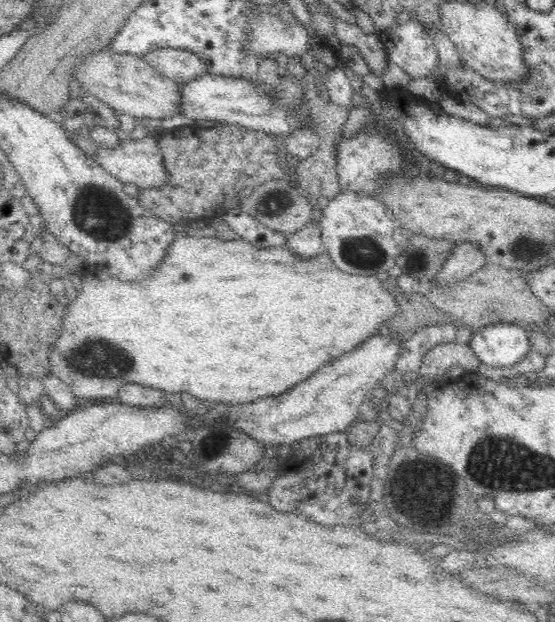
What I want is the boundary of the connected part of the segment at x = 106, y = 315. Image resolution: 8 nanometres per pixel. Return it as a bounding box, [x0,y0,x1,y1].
[48,235,399,404]

